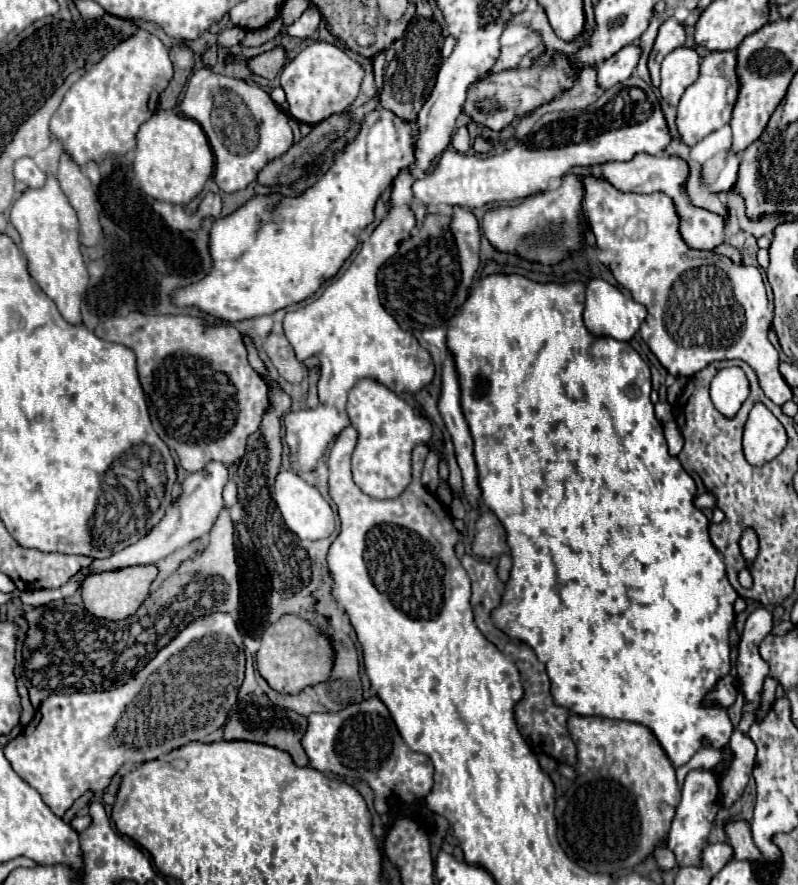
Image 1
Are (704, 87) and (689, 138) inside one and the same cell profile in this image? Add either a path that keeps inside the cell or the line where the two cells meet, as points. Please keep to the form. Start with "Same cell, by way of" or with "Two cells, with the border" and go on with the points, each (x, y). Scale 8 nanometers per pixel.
Same cell, by way of (687, 132)

